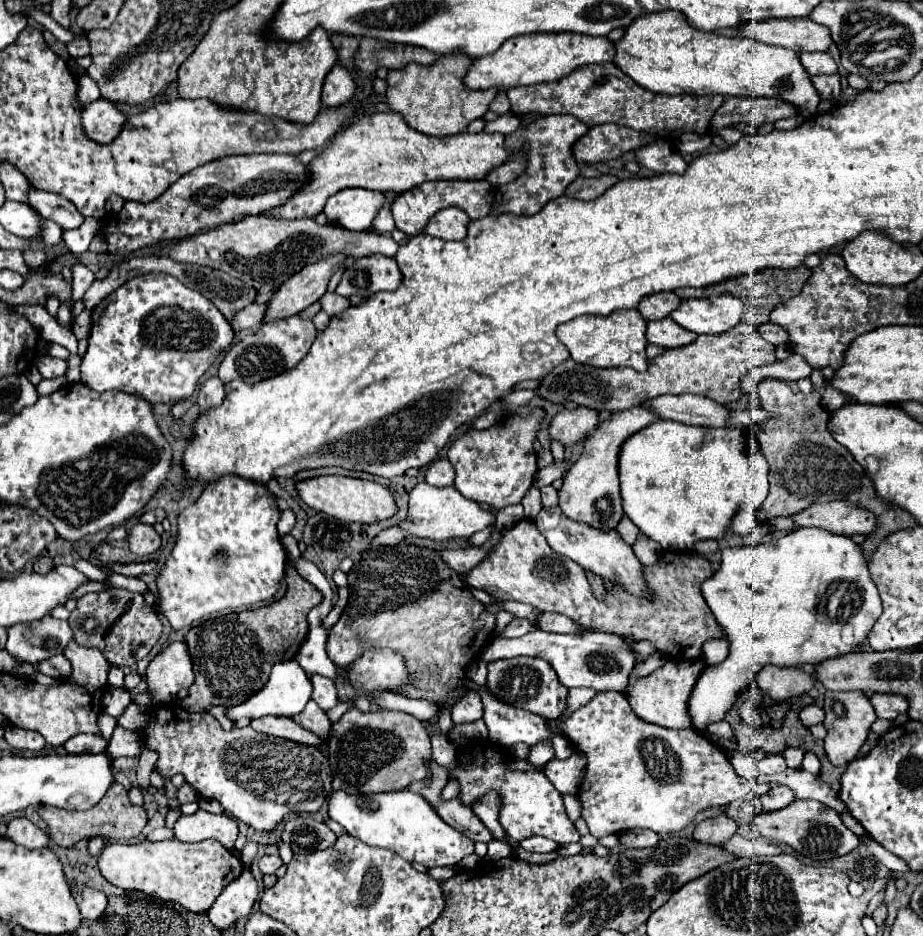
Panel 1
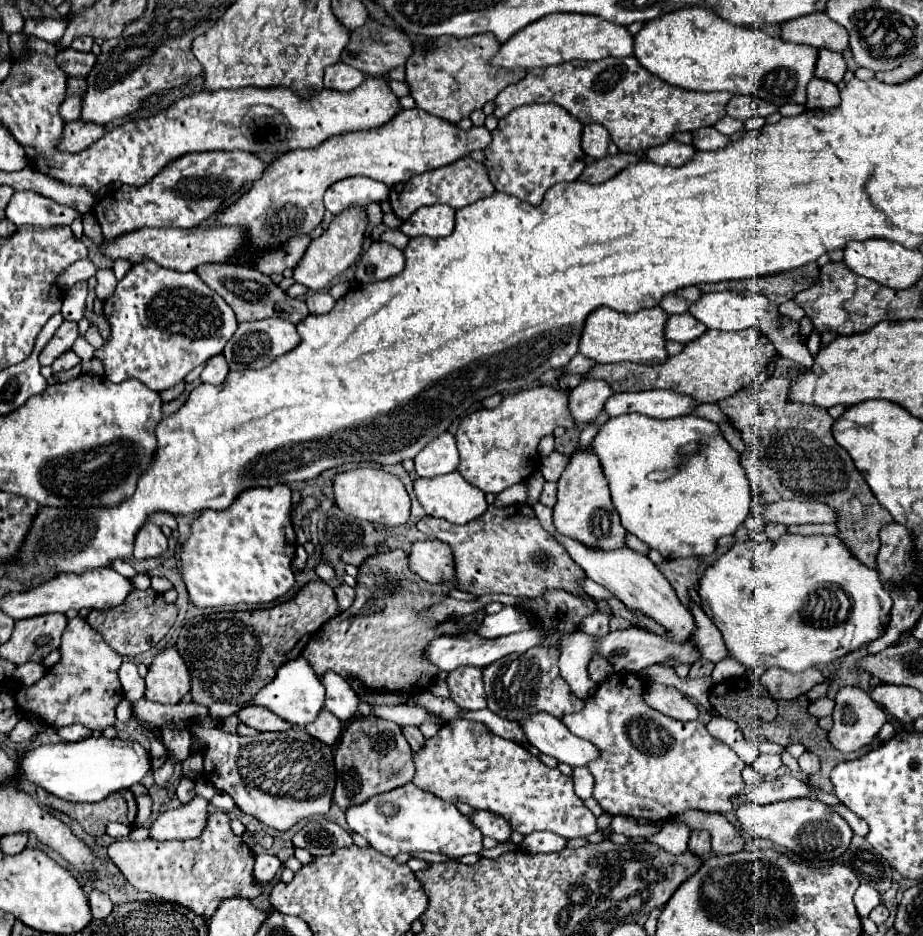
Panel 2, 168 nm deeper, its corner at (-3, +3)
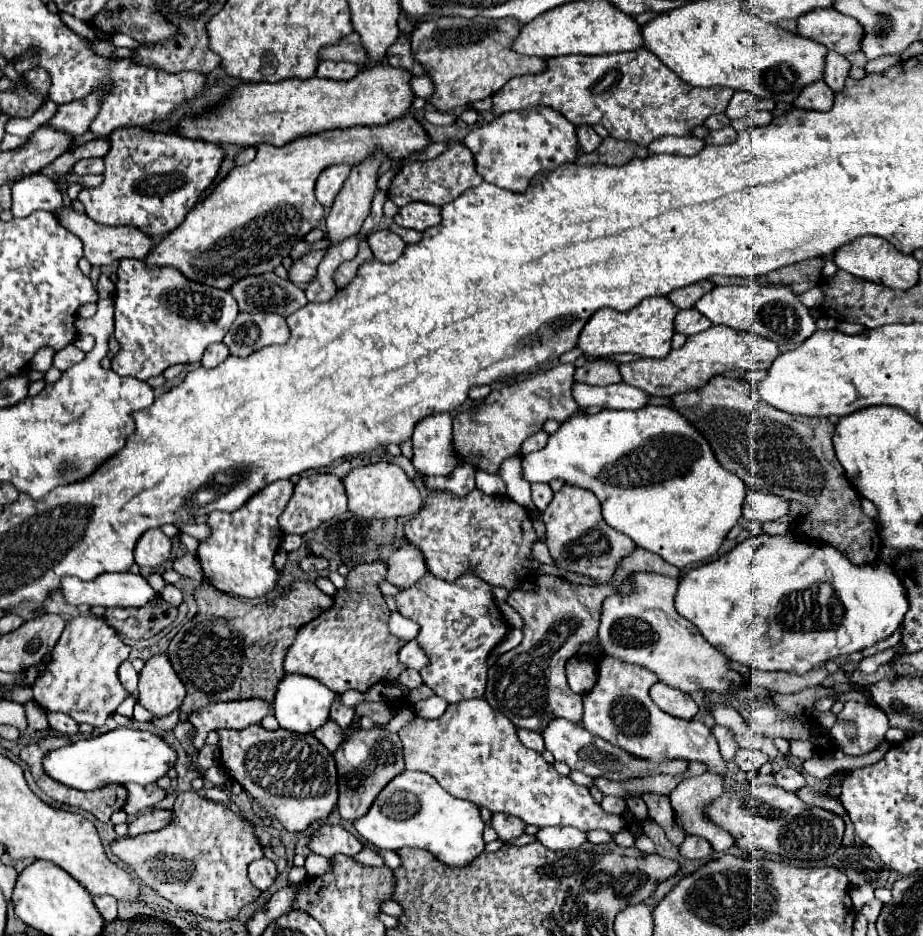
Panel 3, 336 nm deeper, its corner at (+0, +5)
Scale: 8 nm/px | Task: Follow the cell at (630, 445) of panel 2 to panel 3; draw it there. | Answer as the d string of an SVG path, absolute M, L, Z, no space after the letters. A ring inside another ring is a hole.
M645 406L641 410L635 410L635 412L611 412L611 410L601 410L599 414L581 414L581 416L573 416L571 420L563 422L559 426L559 430L555 434L549 436L549 442L543 450L537 450L537 452L531 452L531 454L525 454L523 456L523 478L529 482L529 484L535 484L535 482L551 482L553 478L561 478L569 484L577 484L581 488L587 488L591 490L599 502L601 502L601 508L603 508L603 518L605 522L627 534L639 548L645 548L649 552L655 552L659 554L665 562L677 566L679 570L689 566L691 562L699 562L699 560L705 560L709 556L713 556L723 538L727 536L727 532L739 522L741 518L741 506L743 506L743 496L745 496L745 484L743 480L739 480L733 472L725 470L717 460L715 460L715 454L711 452L711 446L707 444L707 440L701 436L701 432L695 432L695 428L691 428L691 424L687 424L687 420L683 420L683 416L679 416L679 412L675 412L673 408L667 408L667 406Z

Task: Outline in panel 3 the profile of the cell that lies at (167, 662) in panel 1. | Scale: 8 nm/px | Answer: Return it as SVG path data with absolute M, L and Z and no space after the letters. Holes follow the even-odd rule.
M167 654L151 656L139 672L139 704L155 716L167 716L181 706L183 698L183 682L175 676Z

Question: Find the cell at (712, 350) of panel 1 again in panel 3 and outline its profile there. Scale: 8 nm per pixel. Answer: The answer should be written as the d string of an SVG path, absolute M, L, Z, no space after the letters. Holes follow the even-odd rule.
M711 326L701 334L689 336L687 342L679 350L671 350L667 358L639 358L629 364L619 364L619 372L625 384L651 392L651 396L675 396L679 392L691 392L729 370L767 370L775 356L779 356L779 346L759 334L733 330L729 326Z

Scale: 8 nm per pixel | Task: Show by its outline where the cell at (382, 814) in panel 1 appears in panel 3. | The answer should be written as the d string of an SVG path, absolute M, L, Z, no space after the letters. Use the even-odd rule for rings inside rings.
M403 772L395 776L375 798L369 812L353 820L359 836L377 848L399 850L405 846L425 848L435 854L447 866L465 866L477 858L483 848L485 822L479 816L479 808L469 800L453 798L423 772Z

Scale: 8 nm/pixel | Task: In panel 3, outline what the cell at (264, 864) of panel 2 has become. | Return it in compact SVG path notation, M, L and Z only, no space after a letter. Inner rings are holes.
M259 858L259 860L249 864L249 880L261 892L267 890L275 882L275 876L277 876L275 862L269 858Z

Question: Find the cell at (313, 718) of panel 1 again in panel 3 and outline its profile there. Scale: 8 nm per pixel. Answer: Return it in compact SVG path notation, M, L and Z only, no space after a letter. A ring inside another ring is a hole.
M329 720L329 724L323 724L323 728L317 728L313 736L319 738L325 744L325 748L329 748L329 752L335 752L337 746L343 742L343 730L333 720Z

